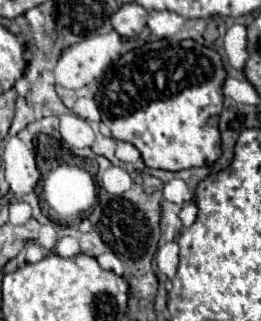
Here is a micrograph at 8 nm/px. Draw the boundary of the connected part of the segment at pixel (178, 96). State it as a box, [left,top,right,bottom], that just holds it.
[95,40,227,172]

